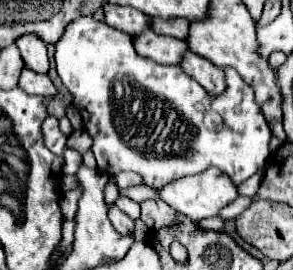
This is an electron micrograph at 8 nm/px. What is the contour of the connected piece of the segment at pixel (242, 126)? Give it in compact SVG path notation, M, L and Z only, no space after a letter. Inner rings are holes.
M82 16L66 26L64 34L56 42L54 60L58 76L62 78L68 92L74 96L72 104L78 106L82 114L84 128L94 138L92 152L96 156L98 168L110 176L122 170L132 170L144 178L144 184L160 190L172 180L188 174L198 174L208 166L216 166L226 172L238 186L248 180L262 164L266 164L270 156L270 124L266 124L266 118L258 108L254 90L242 80L242 76L234 68L224 68L226 90L214 96L206 92L192 76L186 76L180 66L162 66L152 60L140 58L134 52L132 38L126 32L120 32L92 16Z

